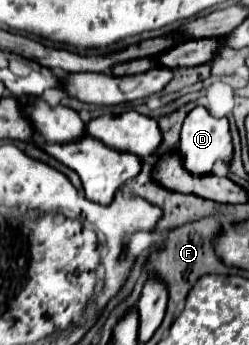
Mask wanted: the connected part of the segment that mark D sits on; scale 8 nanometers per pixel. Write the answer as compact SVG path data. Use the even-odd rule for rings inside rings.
M195 107L193 111L187 113L183 129L181 129L181 141L179 141L179 151L185 157L185 169L193 175L207 175L213 169L213 163L223 159L225 163L231 161L233 155L233 145L231 145L231 135L229 135L229 123L227 119L217 119L209 115L205 107Z

